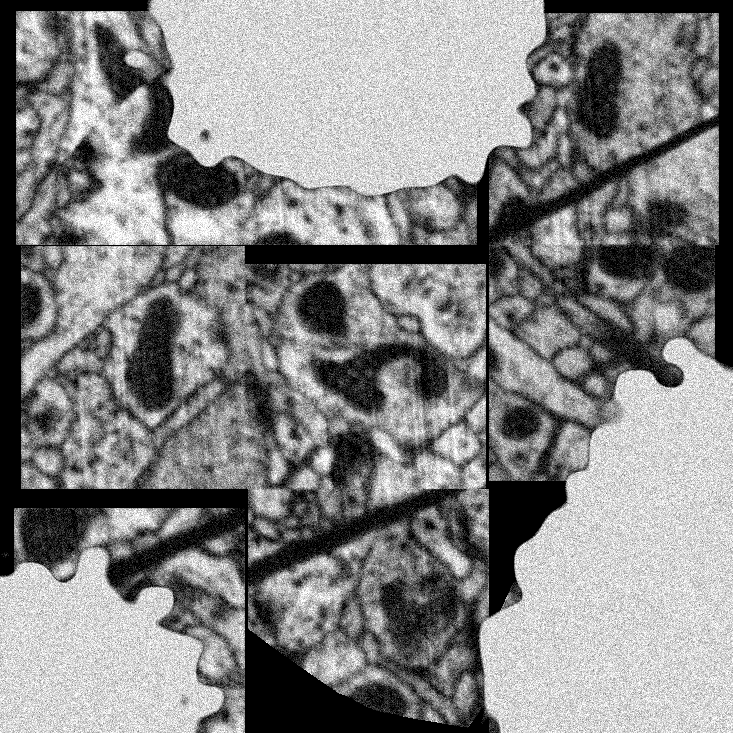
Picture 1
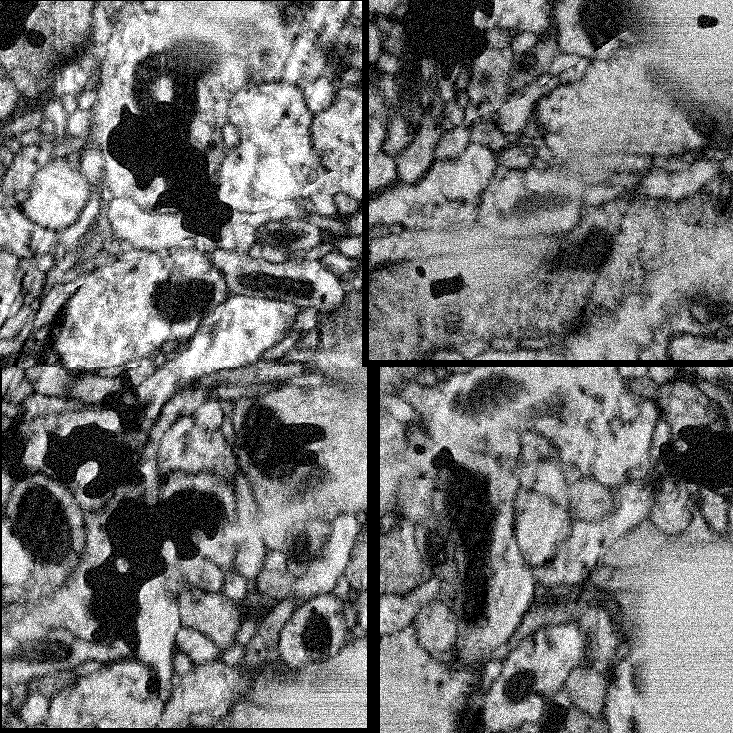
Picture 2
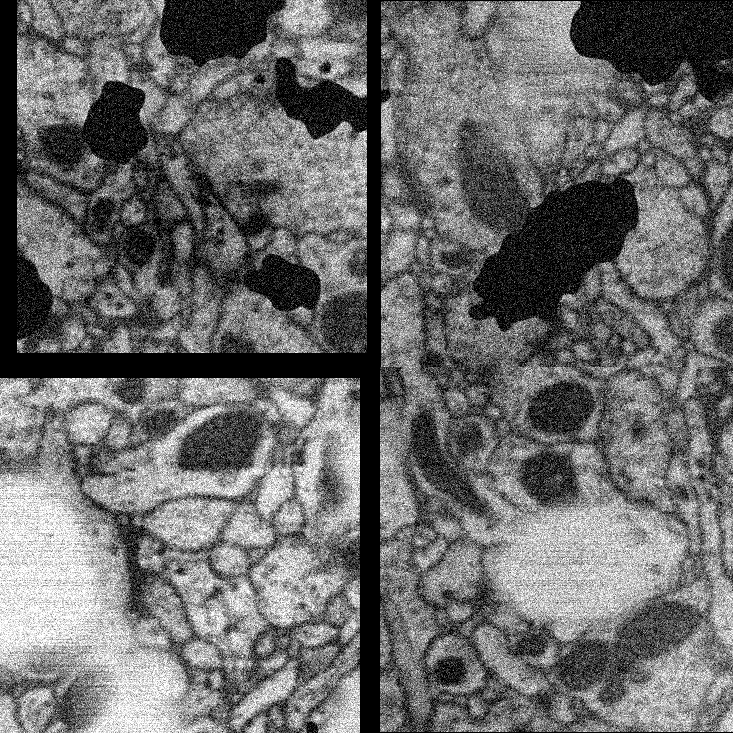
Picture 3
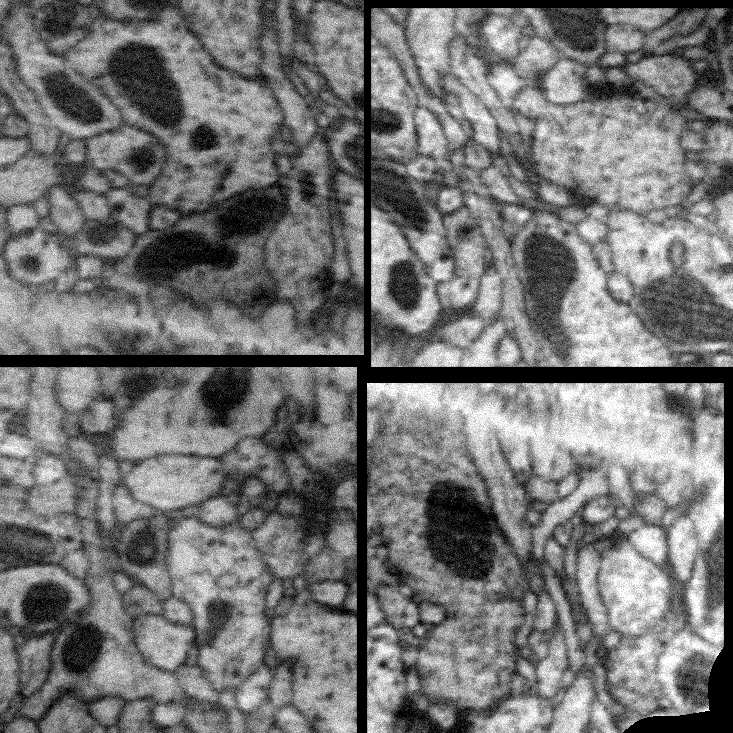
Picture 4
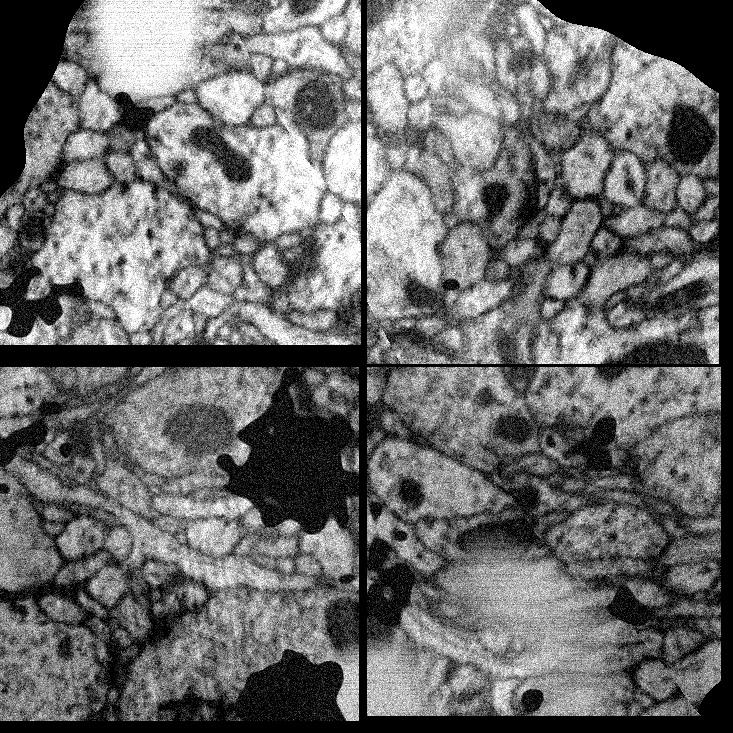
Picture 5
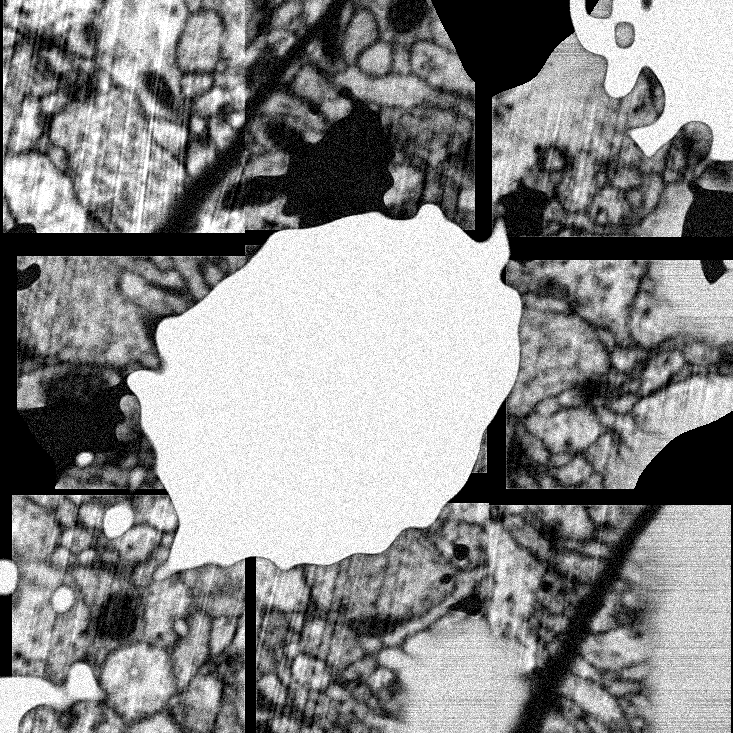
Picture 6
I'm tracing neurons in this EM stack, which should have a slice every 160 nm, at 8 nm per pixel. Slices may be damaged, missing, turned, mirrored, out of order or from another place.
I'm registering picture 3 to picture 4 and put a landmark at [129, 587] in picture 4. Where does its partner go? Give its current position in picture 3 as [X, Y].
[140, 630]

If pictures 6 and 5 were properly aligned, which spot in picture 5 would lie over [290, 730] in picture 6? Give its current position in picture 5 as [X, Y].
[210, 600]

